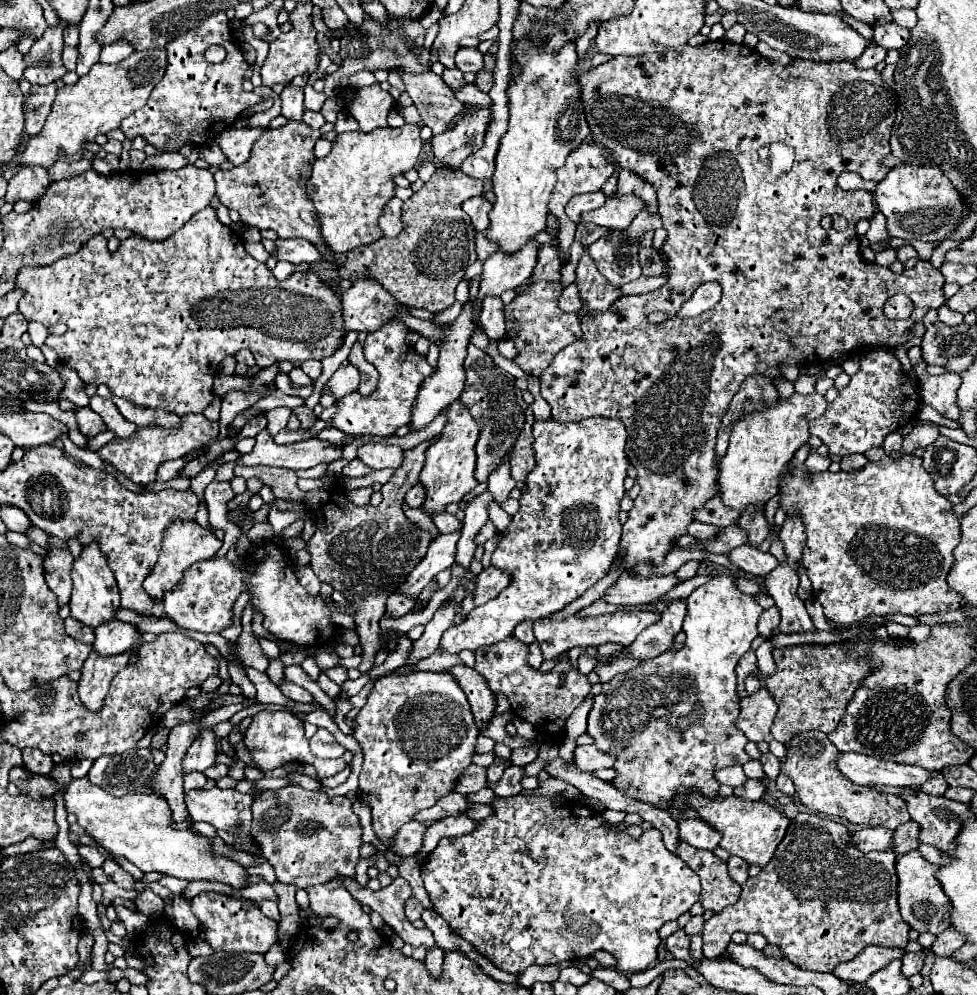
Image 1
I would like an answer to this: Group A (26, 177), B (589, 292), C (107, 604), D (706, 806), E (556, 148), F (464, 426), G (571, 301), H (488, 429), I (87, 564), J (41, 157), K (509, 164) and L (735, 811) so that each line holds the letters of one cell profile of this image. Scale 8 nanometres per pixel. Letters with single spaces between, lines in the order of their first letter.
A
B
C I
D L
E K
F
G
H
J

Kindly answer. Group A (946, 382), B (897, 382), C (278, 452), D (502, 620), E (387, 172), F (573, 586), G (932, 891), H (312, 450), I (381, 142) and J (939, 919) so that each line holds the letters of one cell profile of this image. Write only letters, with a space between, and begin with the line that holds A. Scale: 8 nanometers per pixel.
A
B
C H
D F
E I
G J

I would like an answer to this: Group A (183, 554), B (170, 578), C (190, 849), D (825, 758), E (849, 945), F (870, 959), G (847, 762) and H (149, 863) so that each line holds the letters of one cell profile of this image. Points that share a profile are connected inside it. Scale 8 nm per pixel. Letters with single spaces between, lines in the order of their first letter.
A B
C H
D
E
F
G

